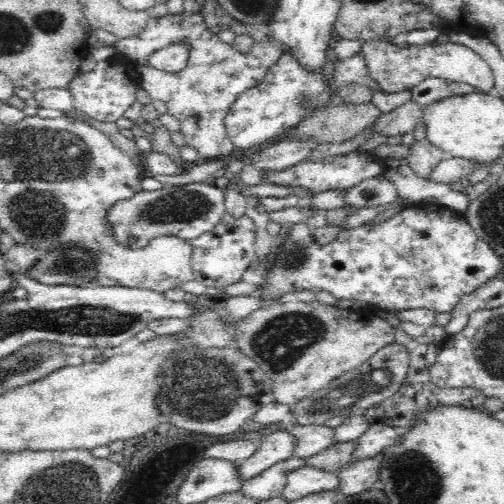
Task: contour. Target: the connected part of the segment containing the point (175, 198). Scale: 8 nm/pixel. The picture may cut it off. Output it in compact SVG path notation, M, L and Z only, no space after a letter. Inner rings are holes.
M213 182L189 183L186 185L164 185L161 189L136 192L128 200L118 200L108 210L110 231L114 231L118 244L134 249L150 244L158 236L178 236L190 242L210 232L225 214L224 189Z

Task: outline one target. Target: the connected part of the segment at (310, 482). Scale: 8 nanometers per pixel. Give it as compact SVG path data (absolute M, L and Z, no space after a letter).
M302 467L288 475L286 488L284 488L281 498L288 502L295 502L310 494L334 491L338 485L338 474L316 468Z

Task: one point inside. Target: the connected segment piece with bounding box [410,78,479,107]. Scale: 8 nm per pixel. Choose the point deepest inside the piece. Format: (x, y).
(432, 90)

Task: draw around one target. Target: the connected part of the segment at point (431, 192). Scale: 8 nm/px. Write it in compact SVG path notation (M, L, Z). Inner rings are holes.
M386 159L382 175L391 180L401 198L410 204L435 201L455 211L465 212L472 198L460 191L454 191L448 183L432 182L415 175L406 159Z

